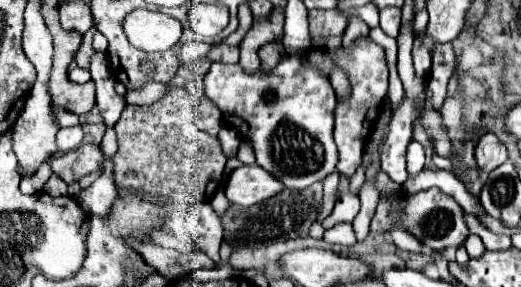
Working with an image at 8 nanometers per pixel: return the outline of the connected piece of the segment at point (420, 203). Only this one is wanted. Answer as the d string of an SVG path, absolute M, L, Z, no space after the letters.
M429 188L425 192L419 192L419 194L405 198L403 226L411 234L415 234L425 246L429 246L431 250L437 250L437 252L463 246L467 236L471 234L467 228L467 222L463 218L463 208L455 202L455 198L441 192L439 188Z

